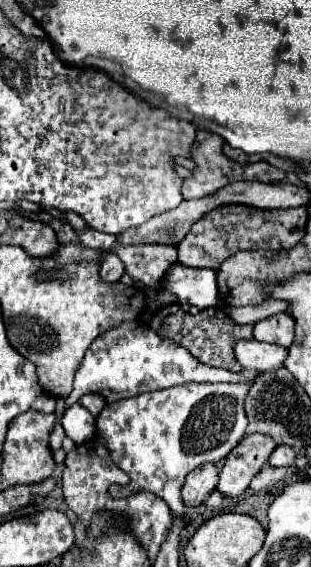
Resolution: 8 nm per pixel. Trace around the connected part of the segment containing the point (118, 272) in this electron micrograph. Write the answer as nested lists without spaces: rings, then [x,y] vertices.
[[[105,253],[101,259],[101,265],[99,265],[101,279],[113,283],[113,281],[119,281],[123,273],[125,273],[125,265],[121,263],[121,259],[115,253]]]

